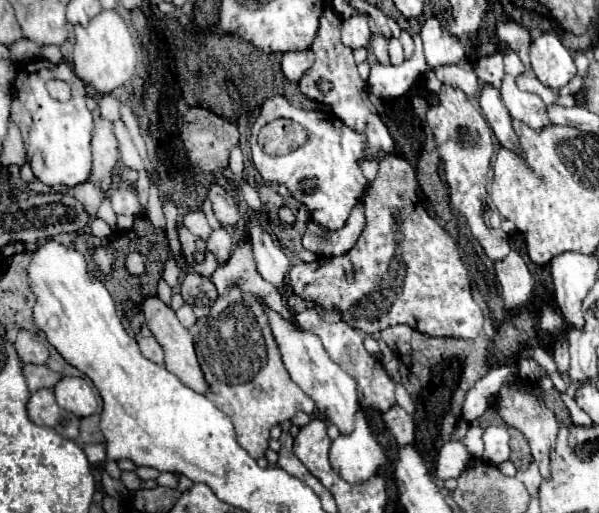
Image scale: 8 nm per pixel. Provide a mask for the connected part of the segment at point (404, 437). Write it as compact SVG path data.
M393 406L391 410L387 410L383 414L383 420L387 424L387 428L393 432L393 436L397 438L397 442L403 444L413 444L413 418L399 406Z

